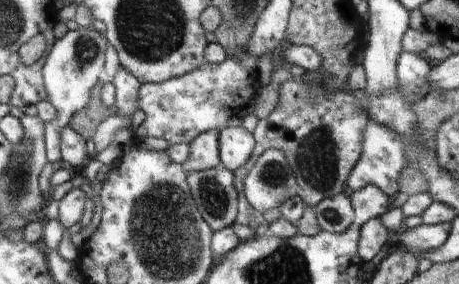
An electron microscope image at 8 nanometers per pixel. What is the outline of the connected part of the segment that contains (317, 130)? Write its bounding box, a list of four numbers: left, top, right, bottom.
[231,78,369,242]

